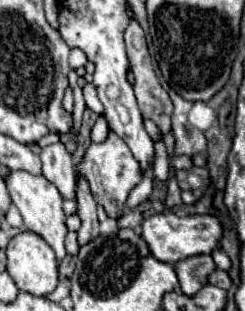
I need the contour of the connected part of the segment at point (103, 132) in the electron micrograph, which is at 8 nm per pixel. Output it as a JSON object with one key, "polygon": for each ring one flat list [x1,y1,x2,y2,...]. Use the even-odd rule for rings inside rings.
{"polygon":[[98,117,96,125,92,127,92,141,94,141,94,143,102,143,102,141,106,141,106,139,108,139,108,125,104,123,104,119]]}

